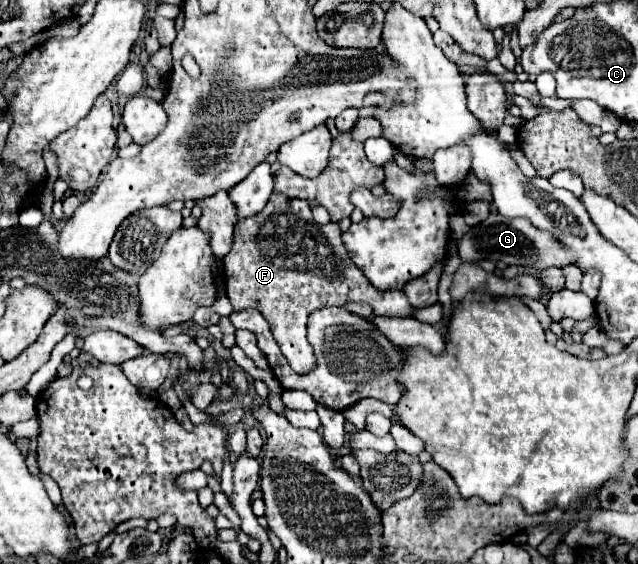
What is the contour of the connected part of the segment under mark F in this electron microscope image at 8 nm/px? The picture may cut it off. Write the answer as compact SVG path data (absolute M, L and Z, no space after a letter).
M273 194L265 208L253 216L243 218L235 224L233 230L233 246L231 252L223 256L223 272L227 280L227 298L231 300L233 308L245 310L255 308L259 310L267 322L271 324L273 336L277 344L281 346L283 356L289 360L291 368L299 374L307 374L315 370L317 358L313 350L309 348L307 340L307 316L313 310L325 308L325 306L337 306L337 304L369 304L375 310L375 316L391 316L391 318L413 318L415 308L409 304L407 296L401 290L387 290L381 292L371 286L371 282L353 266L353 260L349 258L343 242L337 222L329 222L325 226L317 224L311 216L309 204L285 198L283 194Z

